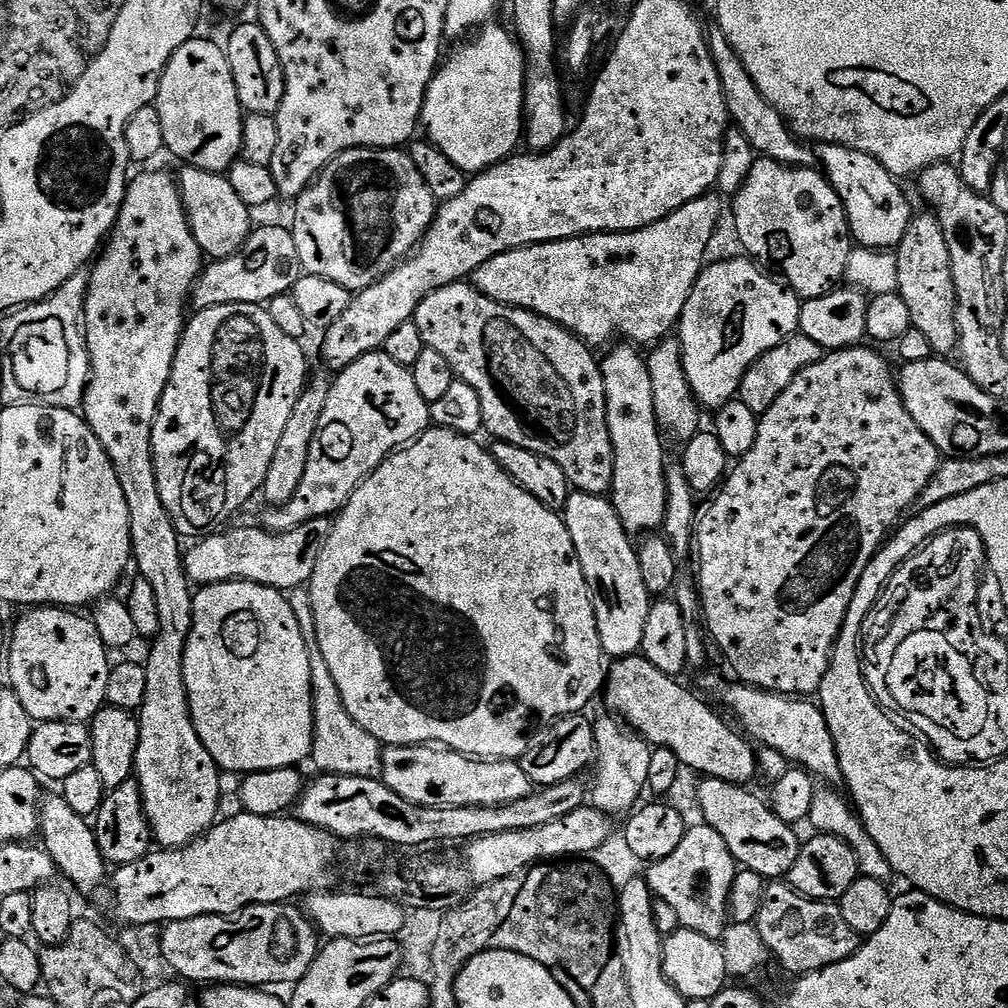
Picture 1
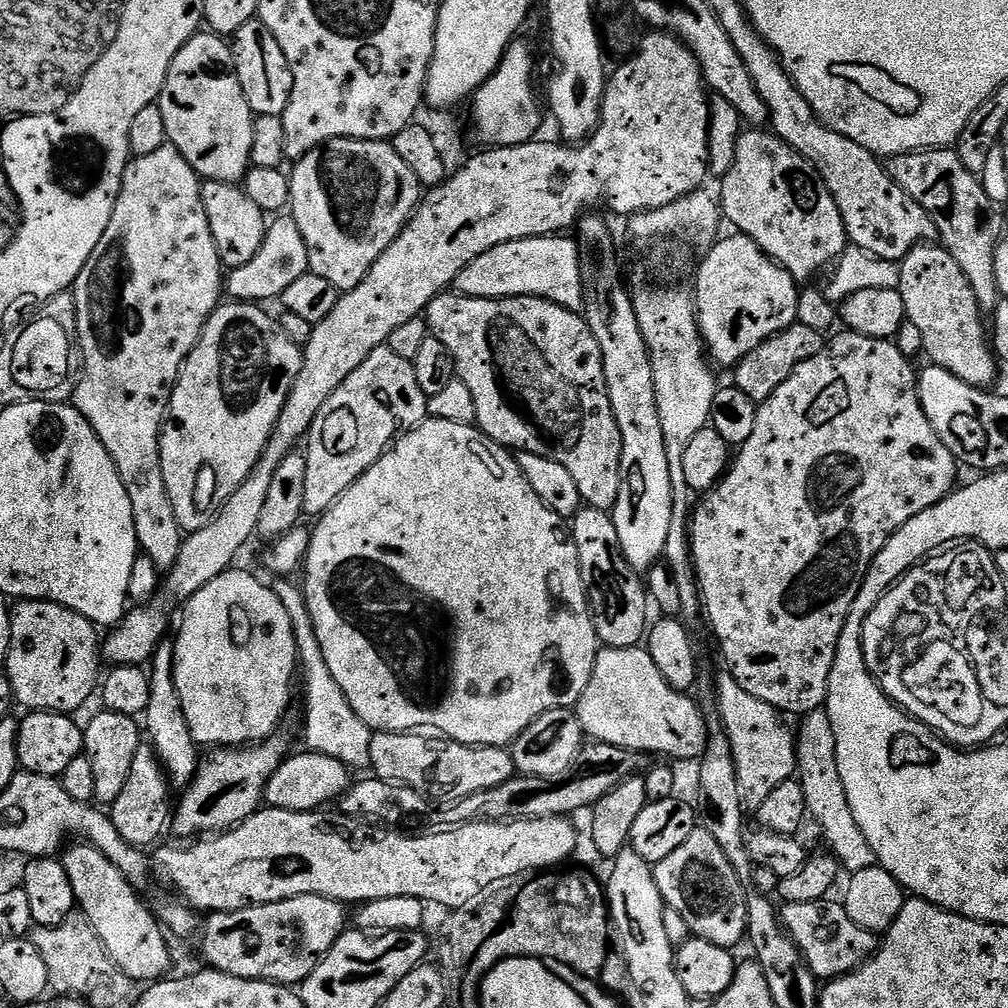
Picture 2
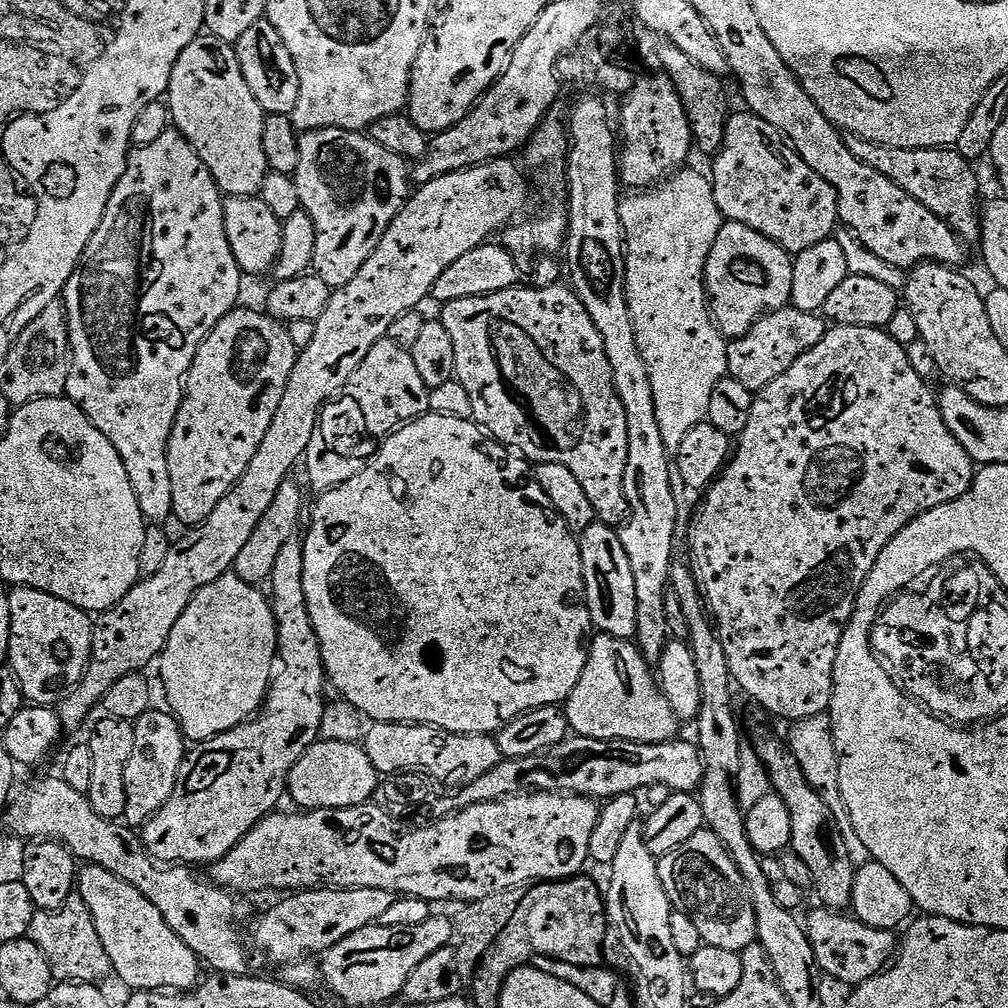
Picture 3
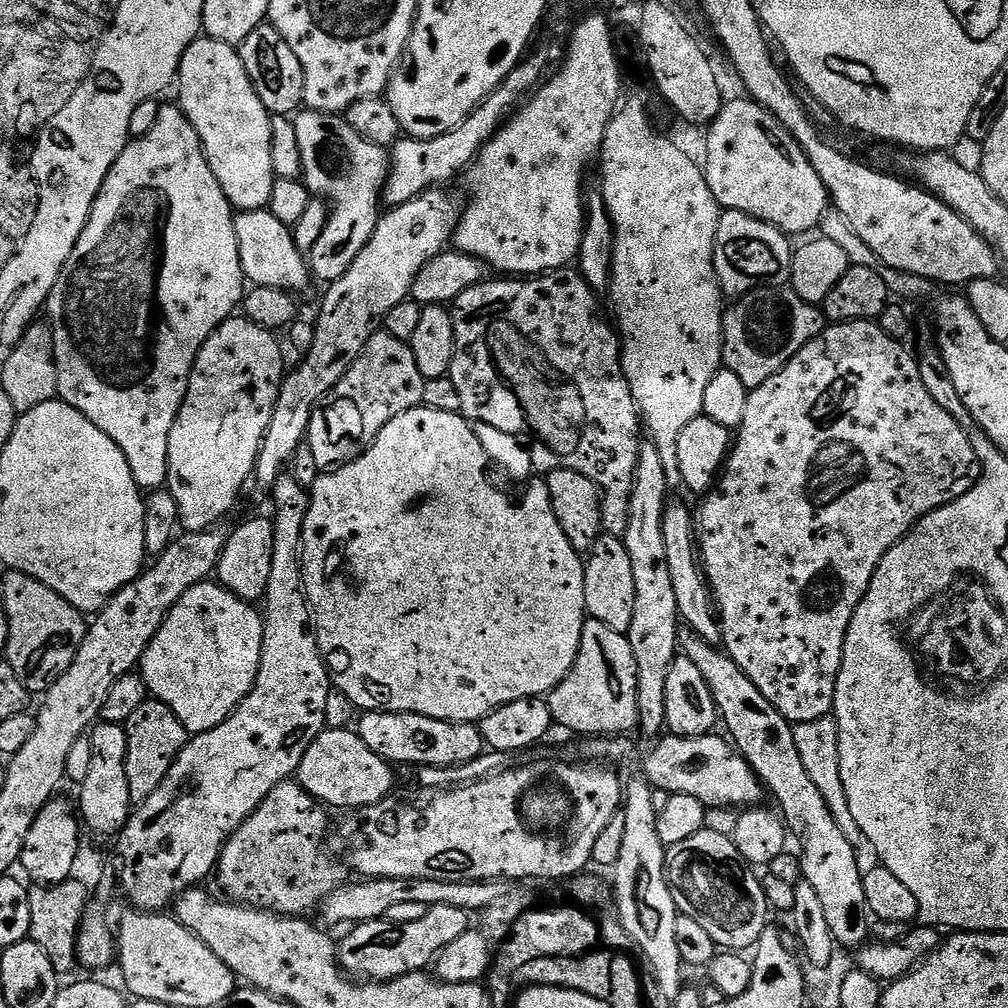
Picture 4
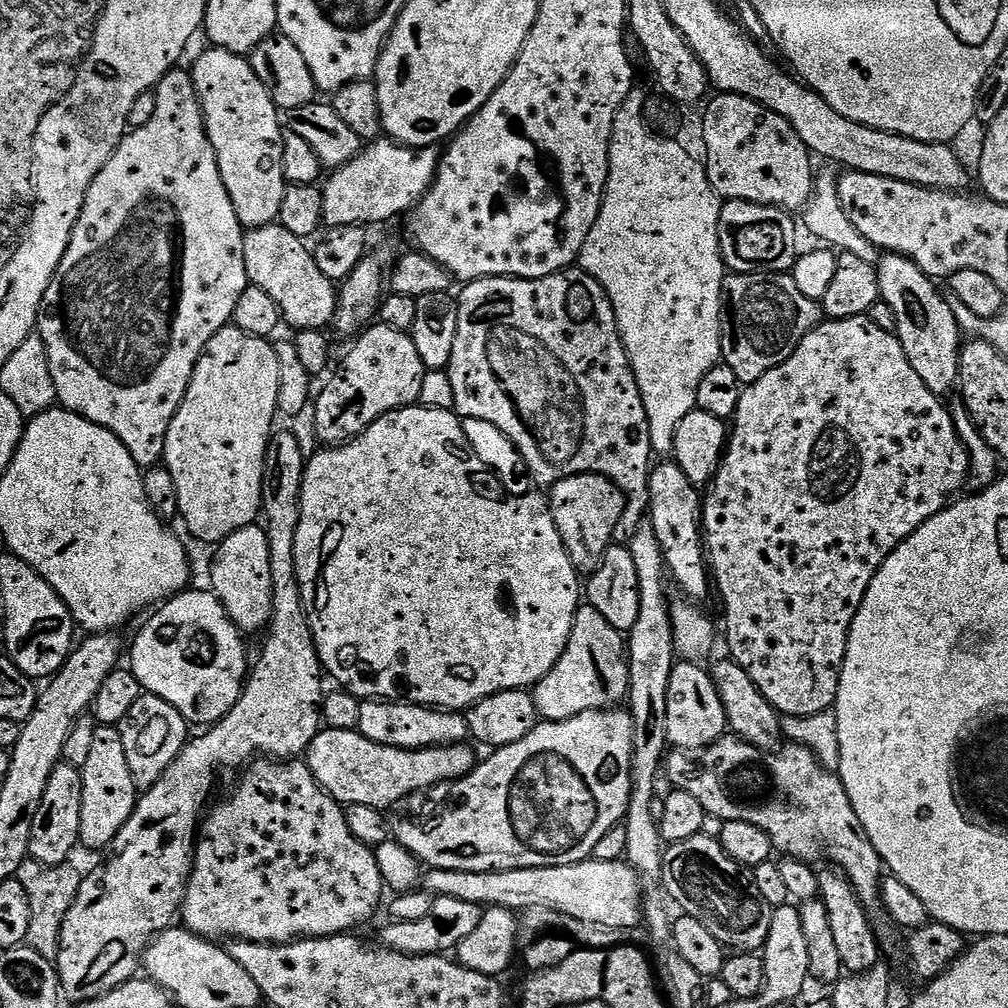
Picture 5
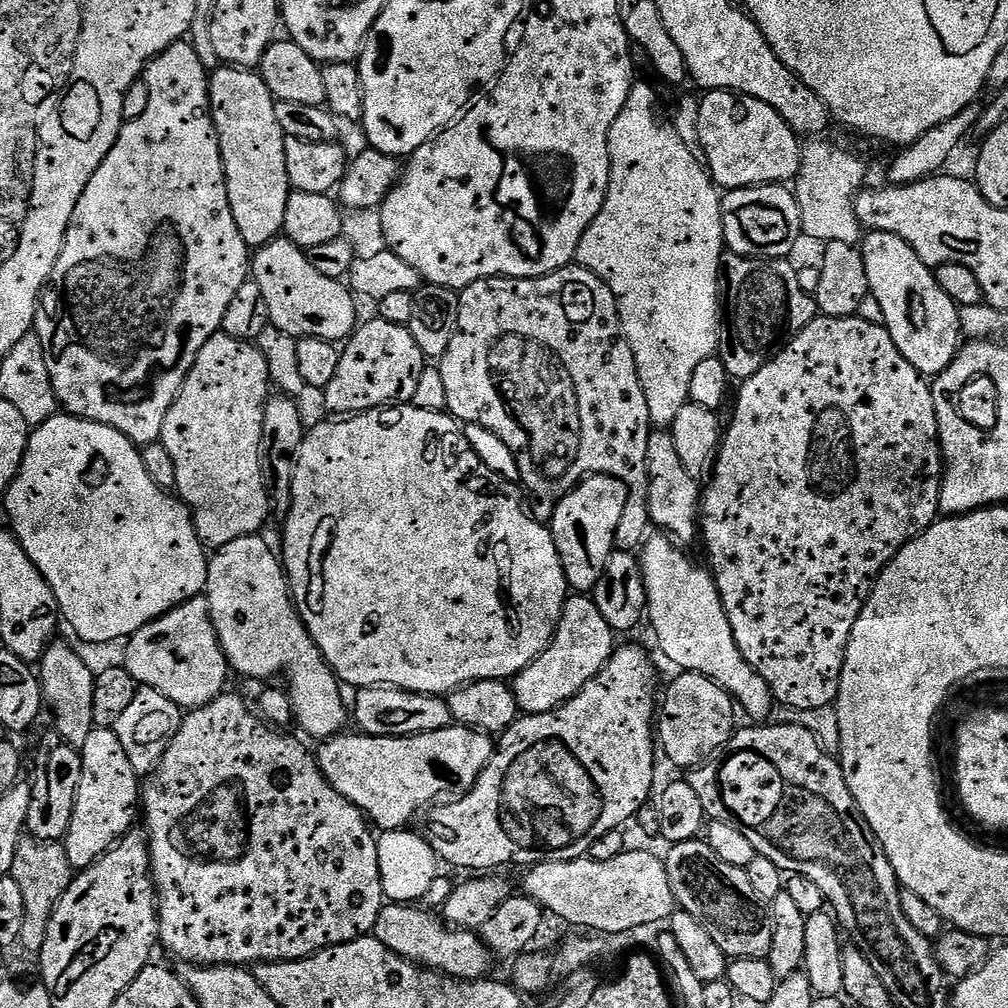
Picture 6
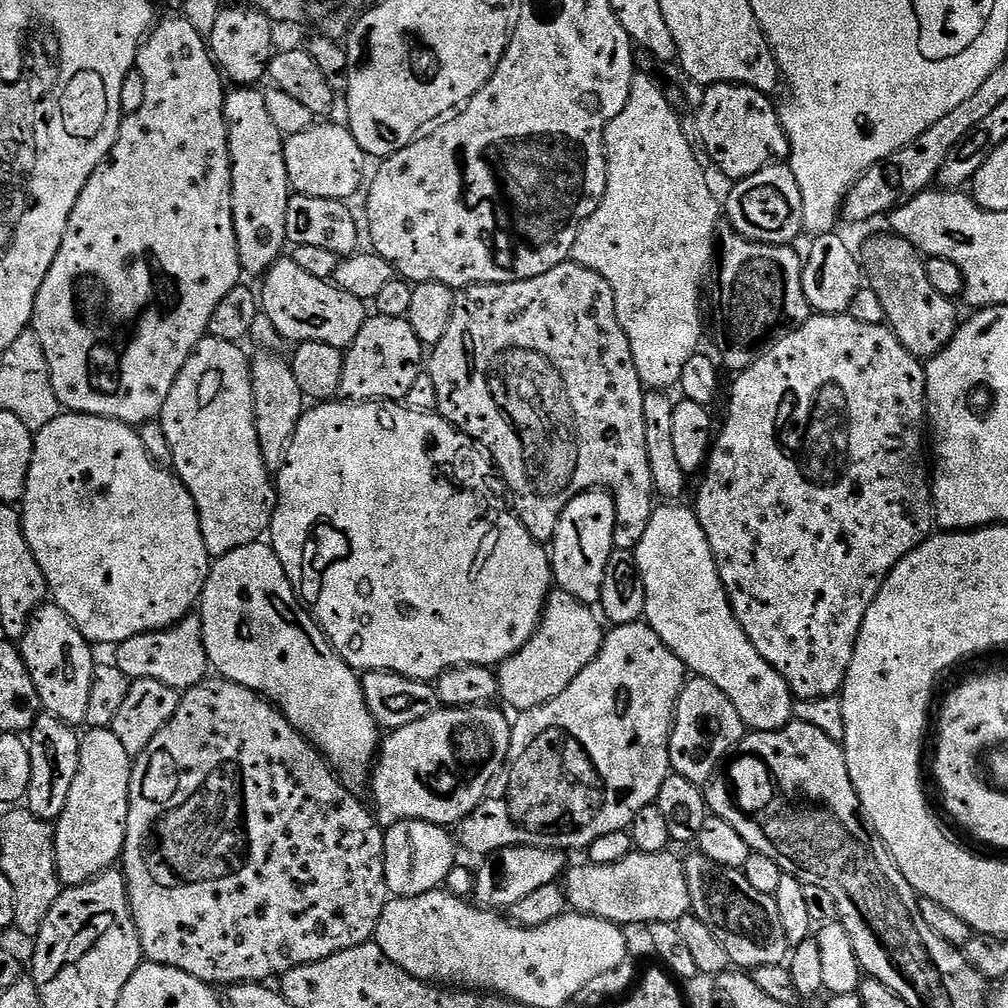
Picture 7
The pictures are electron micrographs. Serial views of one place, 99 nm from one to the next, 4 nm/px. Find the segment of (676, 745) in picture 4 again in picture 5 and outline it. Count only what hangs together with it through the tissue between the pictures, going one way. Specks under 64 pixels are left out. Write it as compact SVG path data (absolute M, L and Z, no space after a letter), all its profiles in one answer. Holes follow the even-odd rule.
M725 734L709 748L702 748L699 752L669 751L662 772L665 777L668 775L675 791L694 794L694 798L702 802L705 813L716 815L722 821L750 822L750 826L758 826L758 830L767 832L777 853L809 862L817 862L825 856L852 884L860 905L869 917L876 918L876 915L884 912L884 903L880 901L882 861L878 850L874 850L858 814L854 814L854 806L839 775L831 768L823 768L810 750L788 742L779 750L764 753L739 736Z

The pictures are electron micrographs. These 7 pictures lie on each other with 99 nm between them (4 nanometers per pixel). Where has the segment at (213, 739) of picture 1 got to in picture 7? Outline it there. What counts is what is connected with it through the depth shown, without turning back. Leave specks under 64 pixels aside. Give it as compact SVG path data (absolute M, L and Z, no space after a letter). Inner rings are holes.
M189 614L172 628L160 632L143 632L126 642L115 645L114 663L128 679L145 680L154 678L177 690L187 690L209 675L210 665L206 646L202 642L202 622L199 615Z

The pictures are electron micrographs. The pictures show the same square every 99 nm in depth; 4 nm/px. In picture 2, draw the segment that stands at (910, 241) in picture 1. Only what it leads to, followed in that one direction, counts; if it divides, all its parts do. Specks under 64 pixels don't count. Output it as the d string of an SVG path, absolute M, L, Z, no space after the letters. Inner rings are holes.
M932 242L911 248L904 255L904 259L899 261L899 265L902 306L906 306L906 319L914 322L914 326L922 333L923 355L929 356L932 359L929 361L935 367L954 374L954 378L962 378L962 382L975 388L991 389L993 387L991 384L996 380L998 361L995 352L992 351L985 317L978 306L978 300L974 298L974 290L970 290L966 274L962 274L962 266L958 266L954 258L950 258L950 254L943 246L937 246Z

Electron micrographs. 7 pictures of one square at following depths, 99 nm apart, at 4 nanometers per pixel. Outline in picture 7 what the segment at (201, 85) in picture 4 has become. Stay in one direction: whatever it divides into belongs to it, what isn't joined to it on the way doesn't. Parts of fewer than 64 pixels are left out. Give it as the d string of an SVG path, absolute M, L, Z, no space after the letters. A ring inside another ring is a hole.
M236 86L225 95L224 117L232 159L232 213L241 269L256 278L271 270L285 255L286 206L290 189L286 174L284 141L266 111L264 92L256 86Z

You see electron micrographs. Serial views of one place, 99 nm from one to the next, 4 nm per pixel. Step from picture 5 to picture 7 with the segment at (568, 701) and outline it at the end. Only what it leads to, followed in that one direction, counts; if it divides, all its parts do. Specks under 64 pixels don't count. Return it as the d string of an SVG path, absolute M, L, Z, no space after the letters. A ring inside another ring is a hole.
M553 587L548 593L548 601L544 603L540 627L536 629L530 642L526 642L522 650L518 650L510 658L503 660L495 669L496 681L500 687L499 699L501 701L504 699L510 707L516 708L517 713L522 713L550 702L550 698L558 698L558 694L562 694L562 690L566 690L566 686L570 686L570 682L574 682L574 678L578 678L578 674L582 674L582 670L586 670L586 666L590 666L590 662L594 662L594 658L600 653L606 628L601 617L597 613L596 617L592 612L595 611L589 605L578 602L574 594L566 594L566 590Z

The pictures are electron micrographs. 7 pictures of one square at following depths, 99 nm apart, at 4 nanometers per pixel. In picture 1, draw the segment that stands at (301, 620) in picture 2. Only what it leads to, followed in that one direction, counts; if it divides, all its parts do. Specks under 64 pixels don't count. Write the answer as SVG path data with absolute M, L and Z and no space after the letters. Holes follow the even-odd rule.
M307 587L293 588L287 593L290 610L294 610L294 618L298 618L298 626L302 626L302 639L310 650L310 682L312 683L312 739L311 763L320 767L321 773L329 776L353 776L354 778L377 779L382 770L382 754L384 748L374 734L366 734L354 718L346 710L342 702L342 694L338 694L338 686L330 675L330 666L326 666L326 658L322 658L322 650L318 650L318 630L314 626L314 606L310 602Z

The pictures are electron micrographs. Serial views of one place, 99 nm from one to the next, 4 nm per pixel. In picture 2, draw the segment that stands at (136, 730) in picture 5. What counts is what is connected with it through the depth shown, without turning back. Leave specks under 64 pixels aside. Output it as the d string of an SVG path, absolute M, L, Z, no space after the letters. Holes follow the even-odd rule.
M141 742L138 746L138 754L134 754L134 766L130 766L130 778L126 778L126 786L122 786L122 794L110 806L110 815L114 822L114 830L122 834L122 838L128 844L145 846L155 845L163 828L170 824L170 804L168 808L168 792L170 785L164 767L151 743Z

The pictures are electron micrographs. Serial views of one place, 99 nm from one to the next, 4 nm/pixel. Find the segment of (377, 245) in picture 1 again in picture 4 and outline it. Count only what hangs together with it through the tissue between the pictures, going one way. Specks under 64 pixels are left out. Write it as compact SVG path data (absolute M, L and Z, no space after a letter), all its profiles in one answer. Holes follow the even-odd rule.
M300 110L295 113L294 123L298 134L298 150L302 150L303 182L309 192L319 194L330 205L326 230L322 230L322 238L314 242L310 253L310 272L315 279L317 276L323 282L331 282L342 278L342 274L350 270L354 258L362 254L362 246L370 242L370 234L374 234L378 226L382 215L382 193L388 181L390 156L385 149L374 146L374 142L366 142L366 138L351 128L343 115Z

